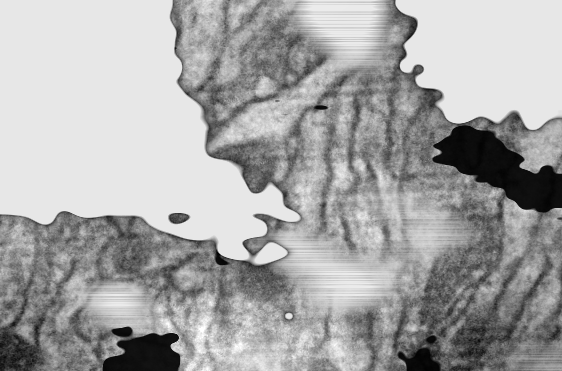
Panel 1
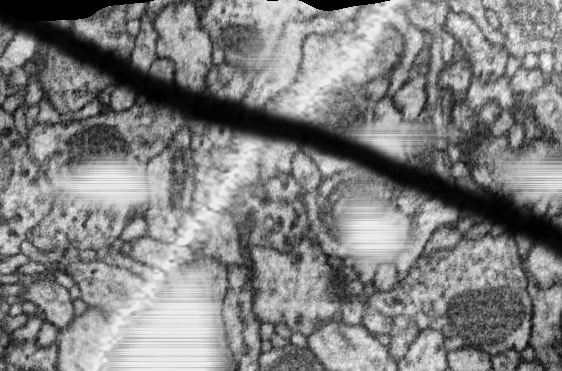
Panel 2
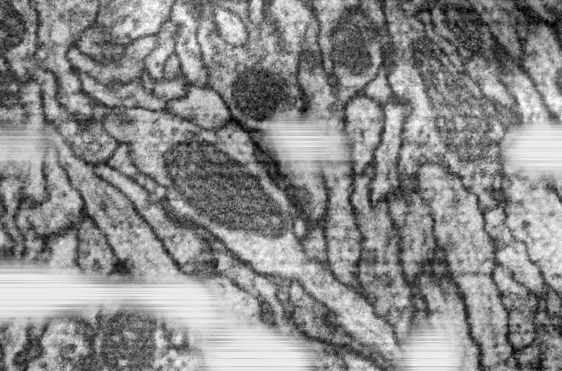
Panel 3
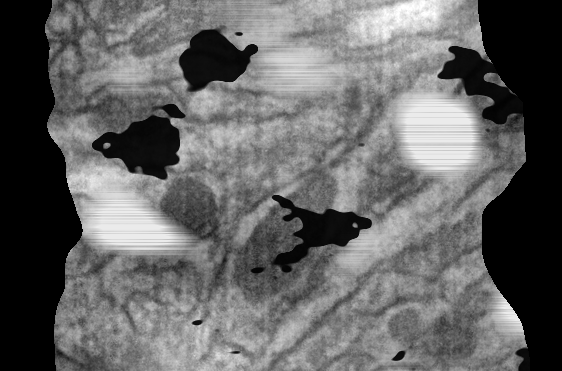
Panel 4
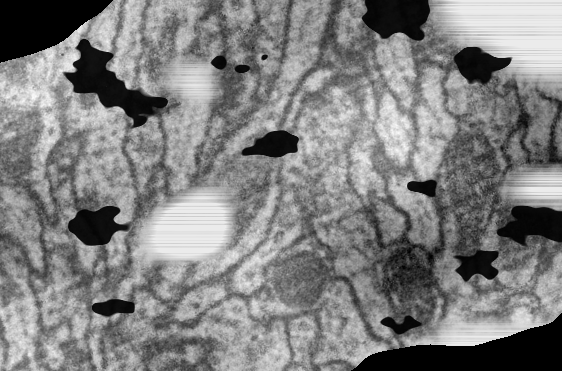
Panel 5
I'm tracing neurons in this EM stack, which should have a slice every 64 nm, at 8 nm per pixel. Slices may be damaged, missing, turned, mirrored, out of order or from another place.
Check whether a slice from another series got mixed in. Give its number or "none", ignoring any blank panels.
2

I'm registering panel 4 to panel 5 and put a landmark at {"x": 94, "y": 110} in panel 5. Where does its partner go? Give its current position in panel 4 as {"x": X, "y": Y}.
{"x": 427, "y": 324}

